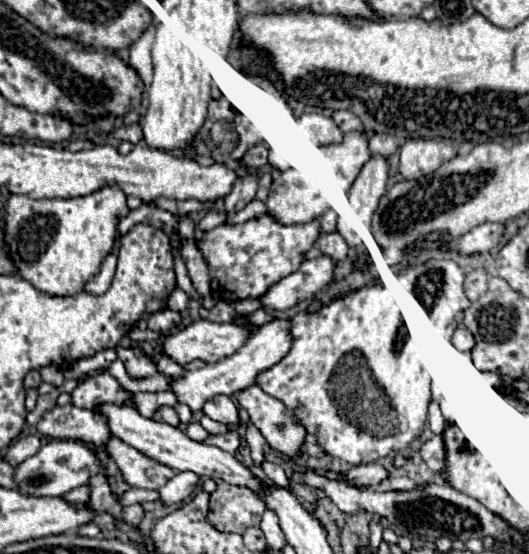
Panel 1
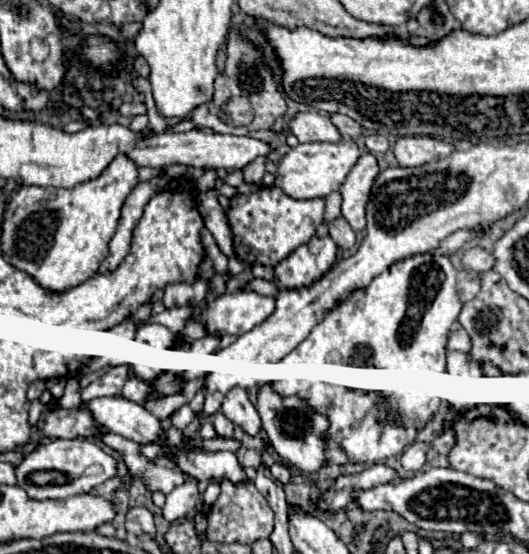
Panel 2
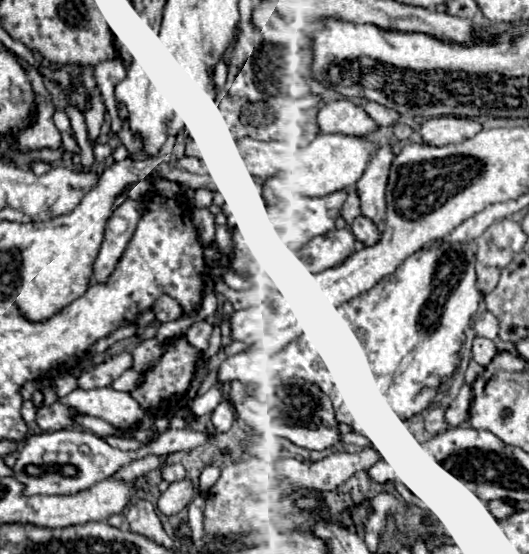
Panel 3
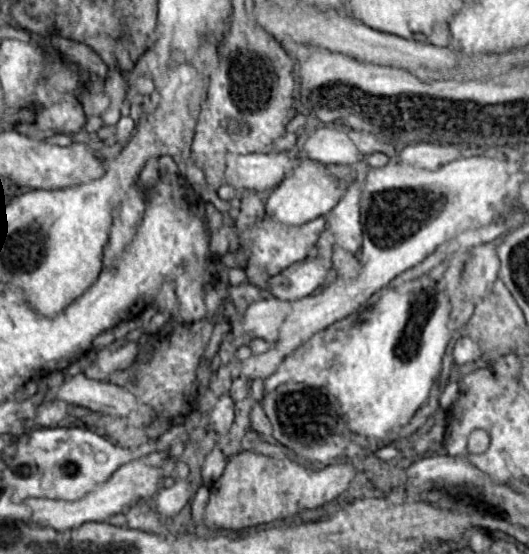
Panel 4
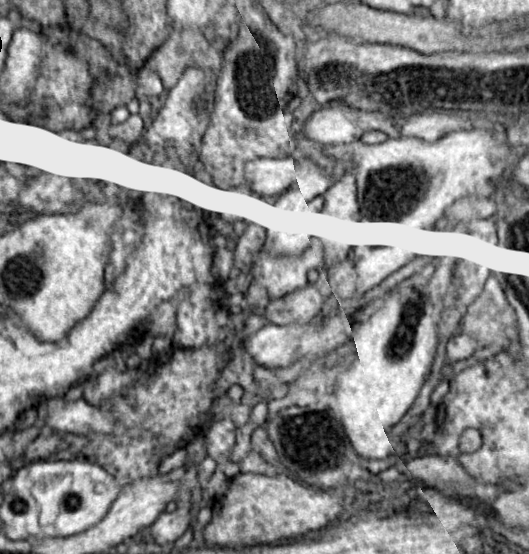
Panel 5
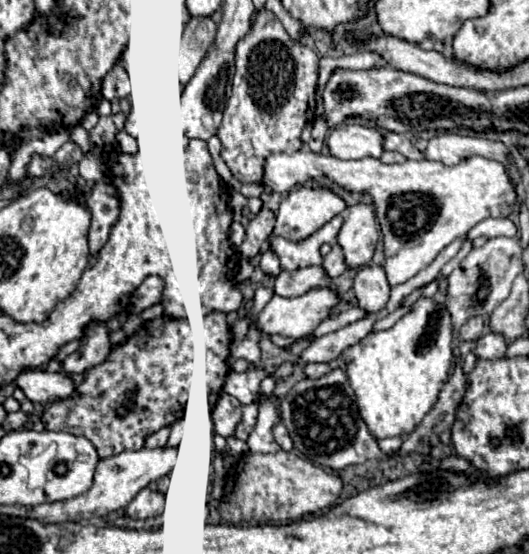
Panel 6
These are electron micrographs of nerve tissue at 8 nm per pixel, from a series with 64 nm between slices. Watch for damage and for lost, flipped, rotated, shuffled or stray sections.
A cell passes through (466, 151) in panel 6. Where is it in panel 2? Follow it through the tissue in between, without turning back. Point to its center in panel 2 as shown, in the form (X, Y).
(413, 151)

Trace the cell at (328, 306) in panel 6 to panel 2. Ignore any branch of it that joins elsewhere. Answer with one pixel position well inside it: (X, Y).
(237, 315)

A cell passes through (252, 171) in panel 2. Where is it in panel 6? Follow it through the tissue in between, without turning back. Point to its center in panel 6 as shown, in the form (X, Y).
(260, 229)

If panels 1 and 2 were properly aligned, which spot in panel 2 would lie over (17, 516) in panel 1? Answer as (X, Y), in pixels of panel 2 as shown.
(28, 513)

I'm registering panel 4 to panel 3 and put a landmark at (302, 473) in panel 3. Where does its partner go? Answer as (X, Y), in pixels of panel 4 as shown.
(304, 483)

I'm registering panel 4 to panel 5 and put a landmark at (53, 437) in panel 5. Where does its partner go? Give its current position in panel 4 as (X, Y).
(53, 407)

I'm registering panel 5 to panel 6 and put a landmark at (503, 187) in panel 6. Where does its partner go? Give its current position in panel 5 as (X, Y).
(480, 161)

